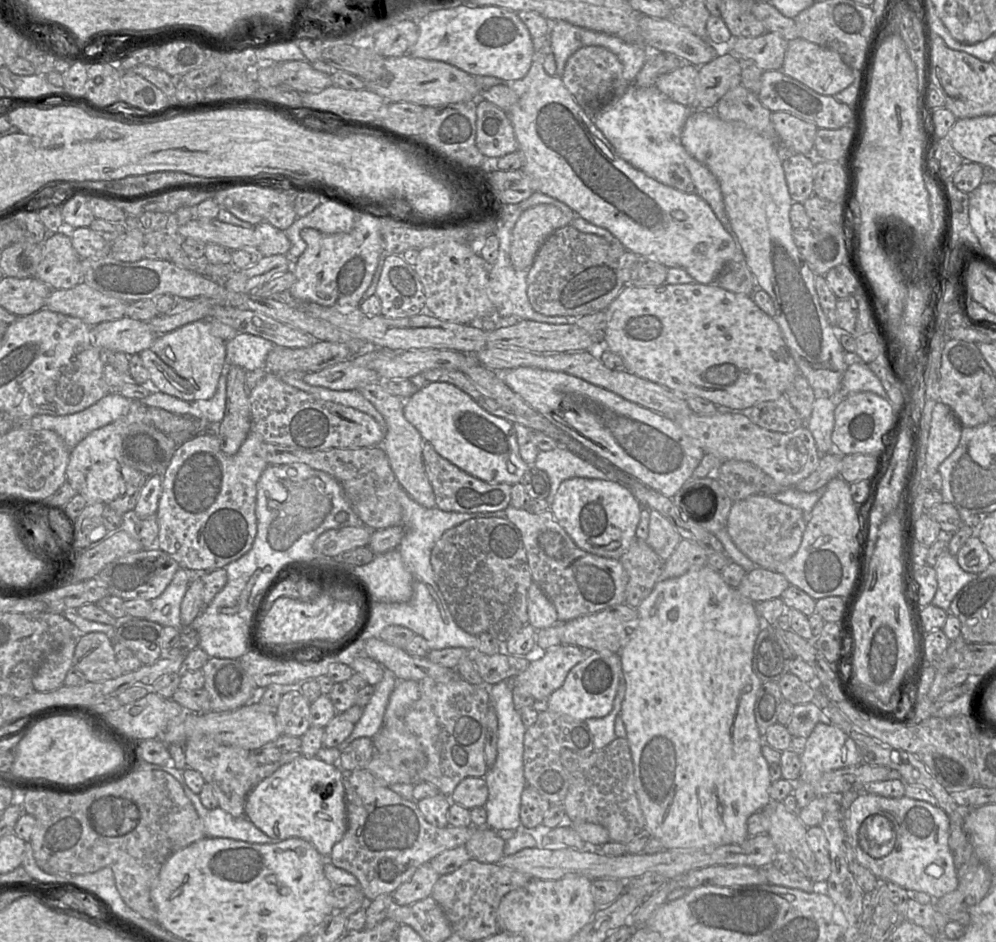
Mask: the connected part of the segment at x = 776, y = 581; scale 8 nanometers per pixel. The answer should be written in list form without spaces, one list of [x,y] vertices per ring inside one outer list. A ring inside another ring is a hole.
[[[757,567],[746,573],[740,585],[736,588],[740,594],[754,603],[773,598],[780,598],[781,594],[790,586],[782,574]]]

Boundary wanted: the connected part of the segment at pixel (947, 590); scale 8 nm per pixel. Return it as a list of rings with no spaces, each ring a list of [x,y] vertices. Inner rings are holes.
[[[947,547],[939,556],[934,569],[938,586],[931,603],[949,613],[954,597],[965,585],[975,580],[978,574],[962,570],[956,557],[949,553]]]

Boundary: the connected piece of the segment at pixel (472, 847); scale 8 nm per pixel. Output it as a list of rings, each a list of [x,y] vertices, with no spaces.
[[[488,826],[477,827],[465,848],[474,858],[482,863],[498,863],[504,856],[505,840]]]

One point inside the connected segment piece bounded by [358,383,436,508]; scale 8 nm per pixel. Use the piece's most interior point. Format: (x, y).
(403, 443)

